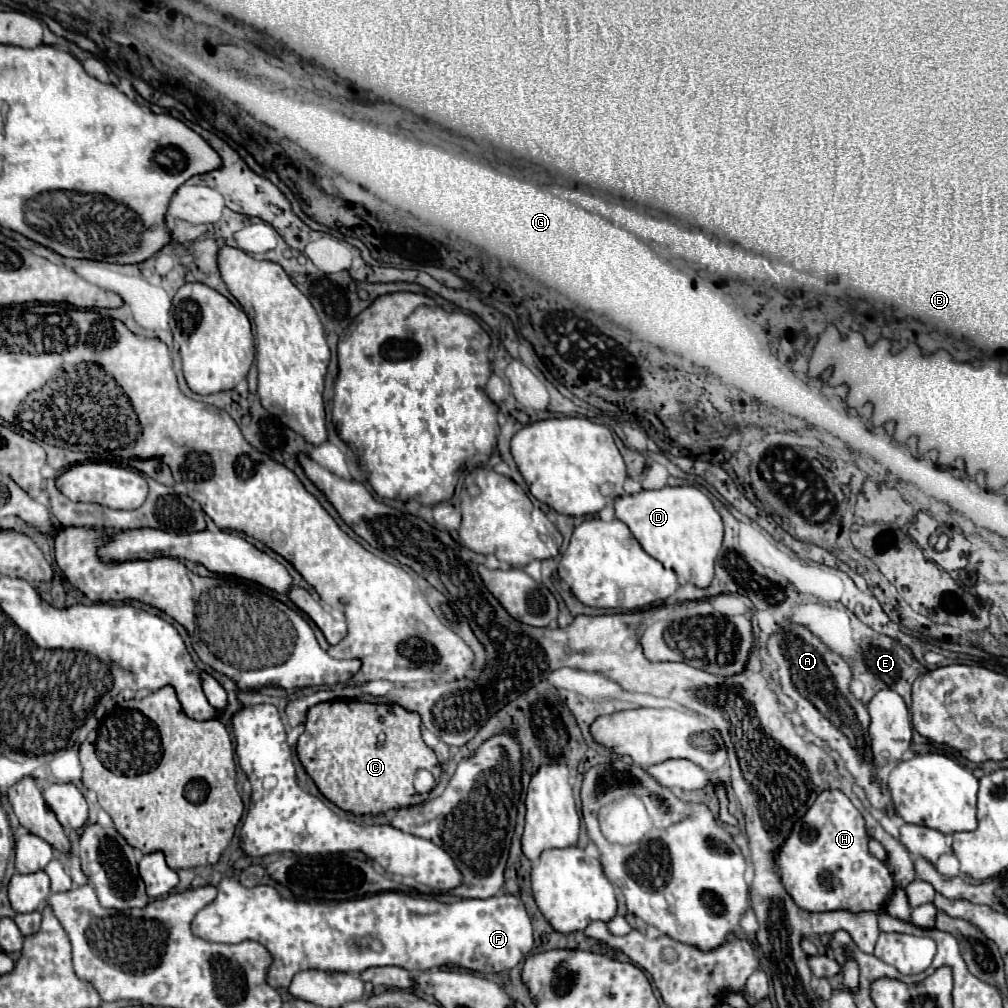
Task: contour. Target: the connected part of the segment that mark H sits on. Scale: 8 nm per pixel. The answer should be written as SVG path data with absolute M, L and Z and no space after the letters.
M822 791L804 823L794 825L778 857L778 875L782 875L782 883L798 907L810 913L882 911L894 891L886 863L868 851L864 817L842 791Z

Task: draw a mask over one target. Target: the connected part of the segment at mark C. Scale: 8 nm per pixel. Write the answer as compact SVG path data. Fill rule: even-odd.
M334 701L314 705L306 717L306 731L298 739L298 757L320 793L340 809L354 815L382 815L388 809L420 805L424 803L424 795L420 795L412 785L416 769L424 767L430 769L436 779L440 777L438 757L422 741L420 715L400 705L374 705L362 701ZM378 733L386 735L384 745L378 745Z

